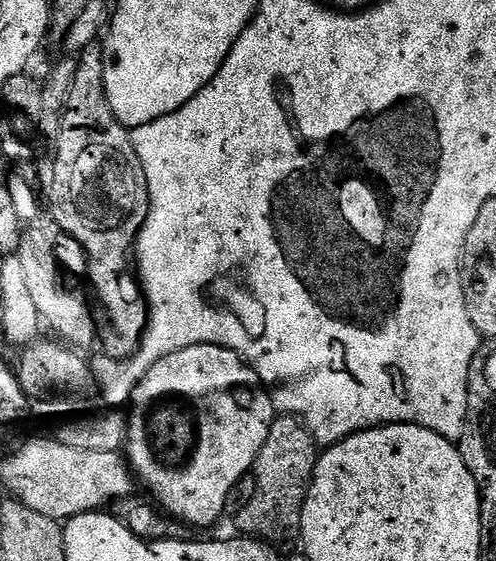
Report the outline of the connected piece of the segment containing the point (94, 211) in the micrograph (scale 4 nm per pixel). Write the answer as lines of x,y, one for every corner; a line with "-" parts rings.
94,44
81,51
71,100
62,118
61,134
55,139
55,184
51,191
53,214
57,217
60,233
70,234
89,256
87,282
93,285
105,314
109,317
109,331
105,334
105,346
115,358
128,358
141,345
145,328
149,325
149,307
138,275
135,273
135,247
145,221
149,216
149,189
143,164
133,147
133,135
111,112
111,104
105,91
105,56
100,45

